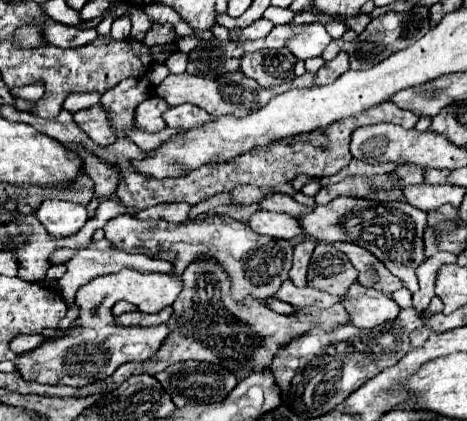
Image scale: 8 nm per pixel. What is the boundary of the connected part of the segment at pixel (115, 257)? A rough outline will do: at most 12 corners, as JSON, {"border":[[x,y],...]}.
{"border":[[85,250],[66,261],[59,280],[72,305],[80,285],[98,275],[134,269],[172,273],[170,261],[142,253]]}

